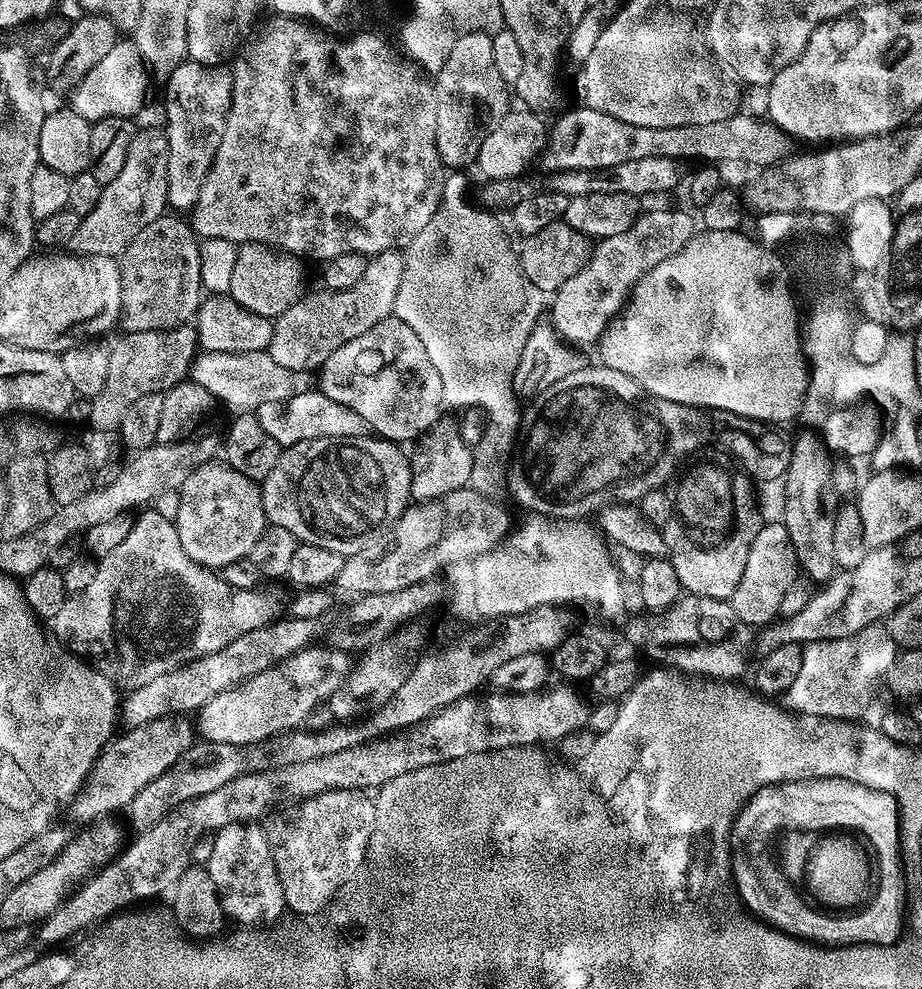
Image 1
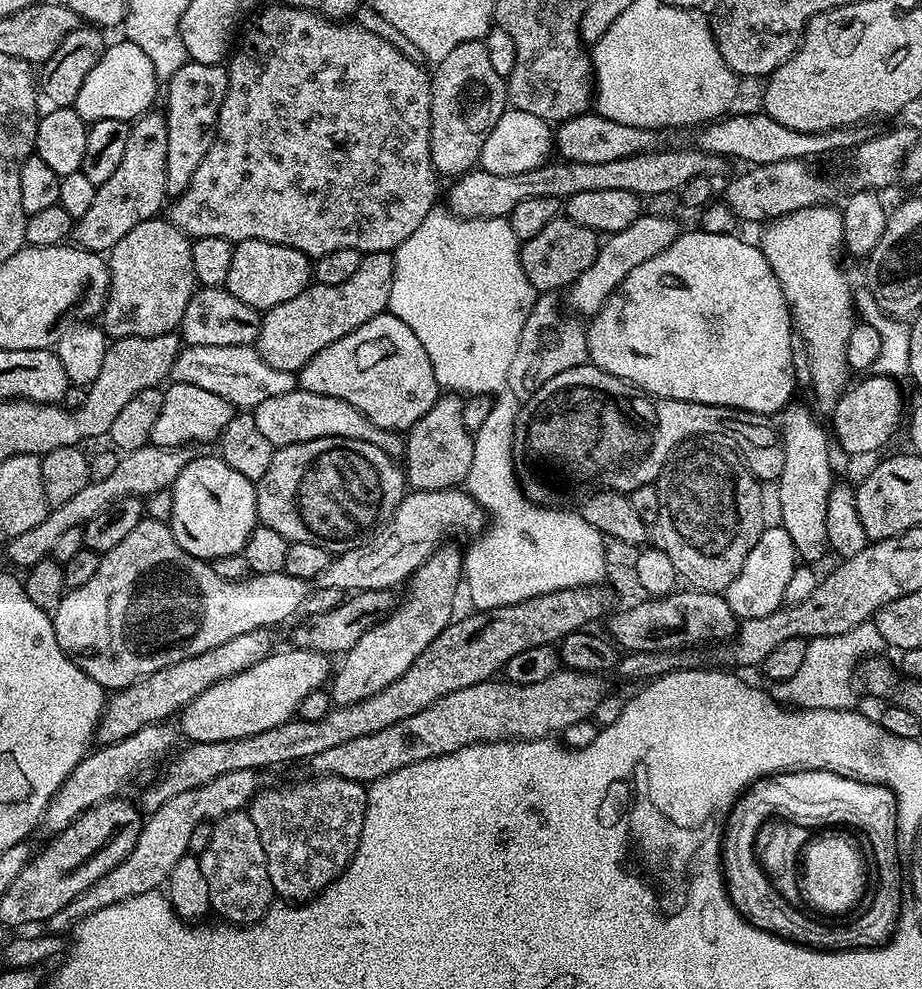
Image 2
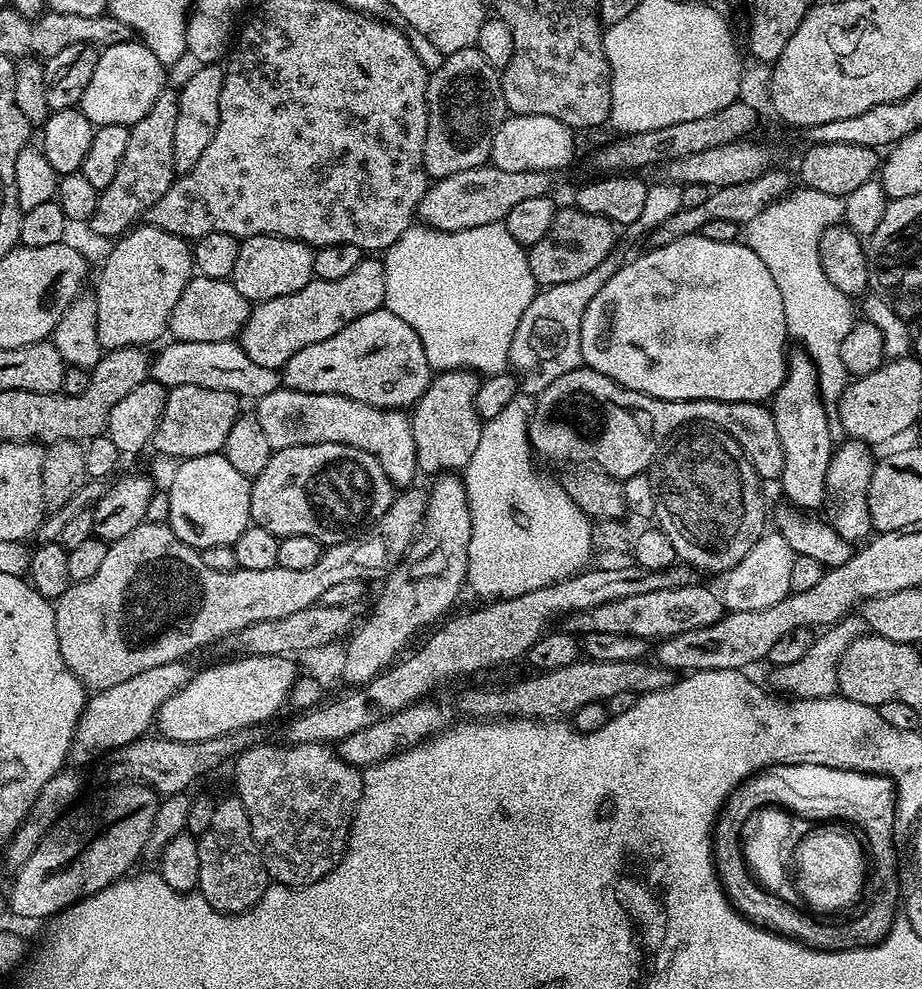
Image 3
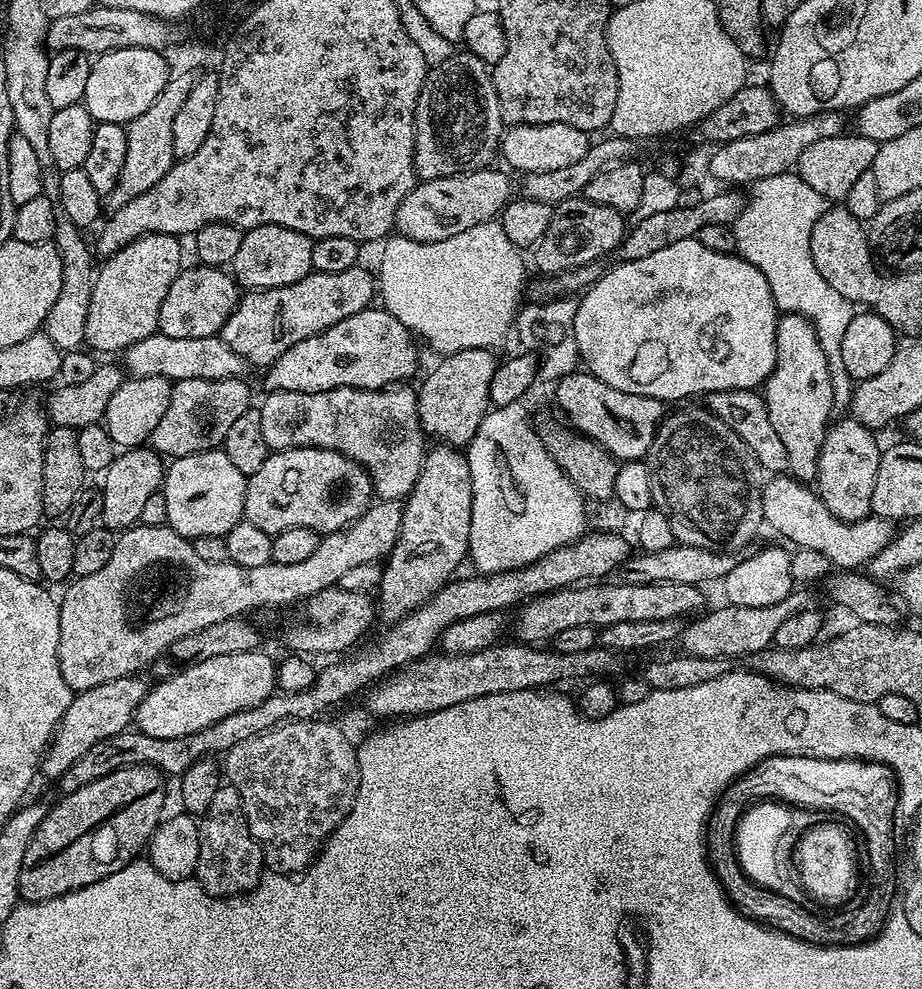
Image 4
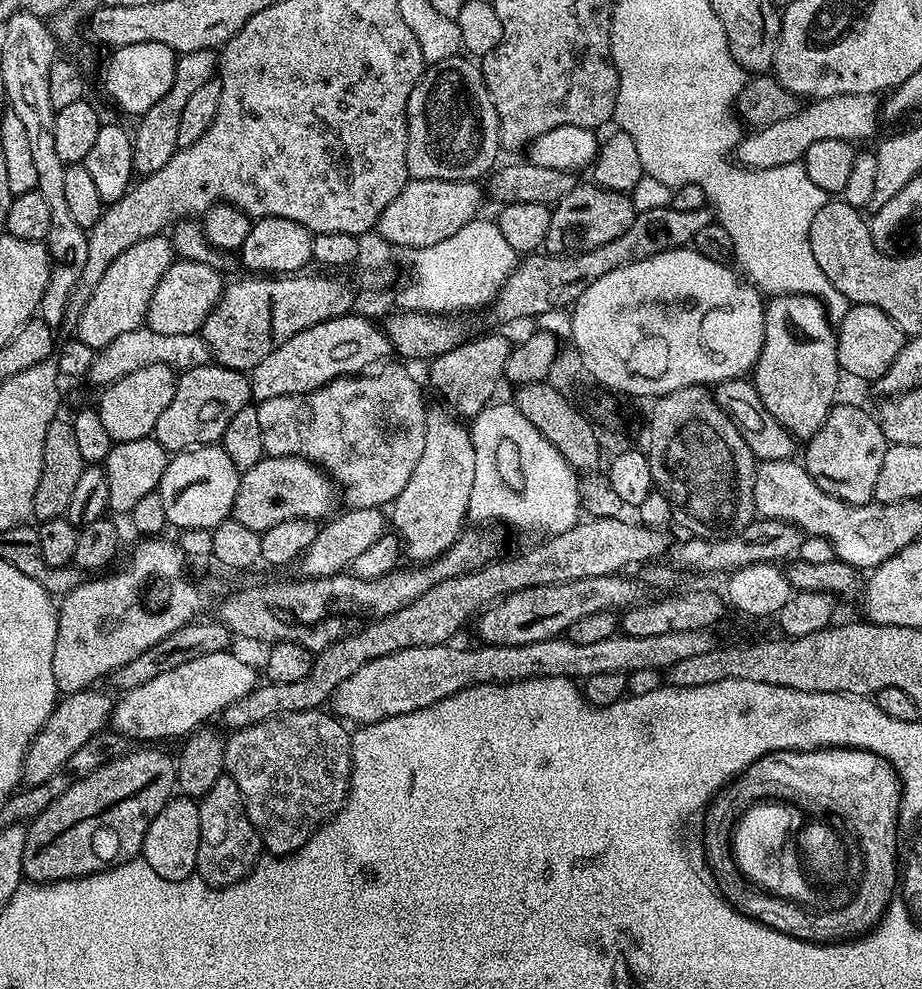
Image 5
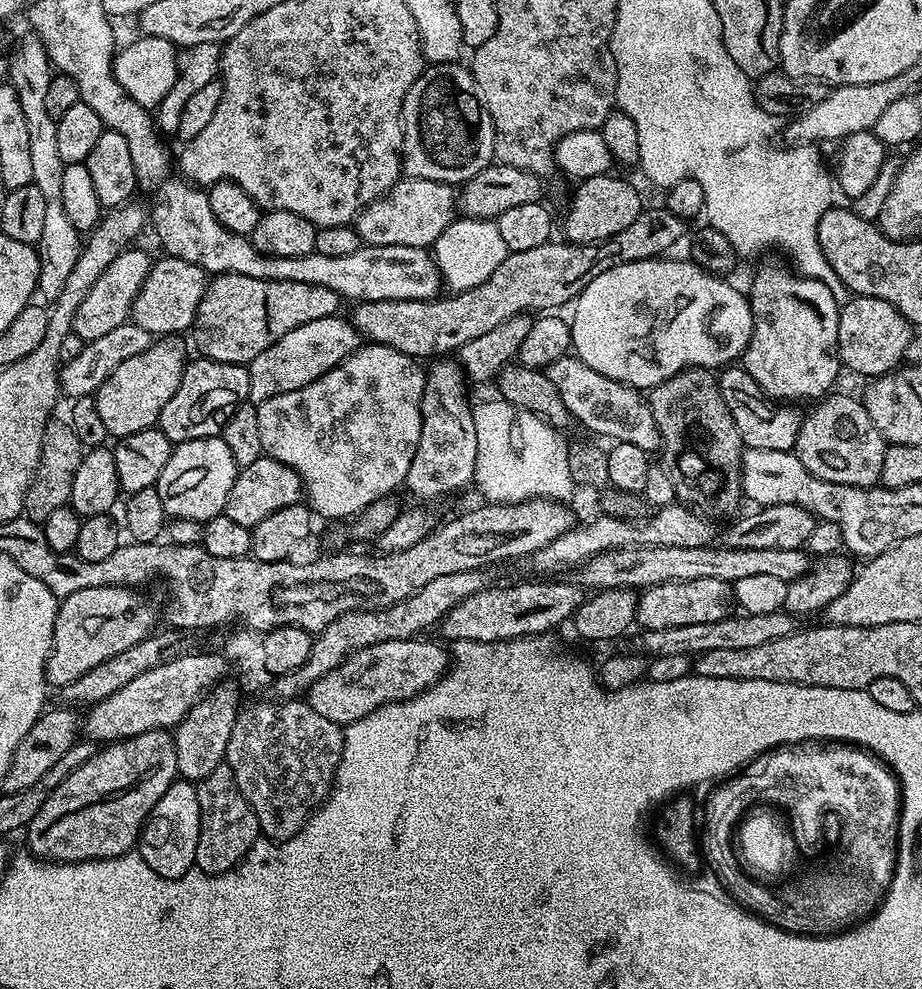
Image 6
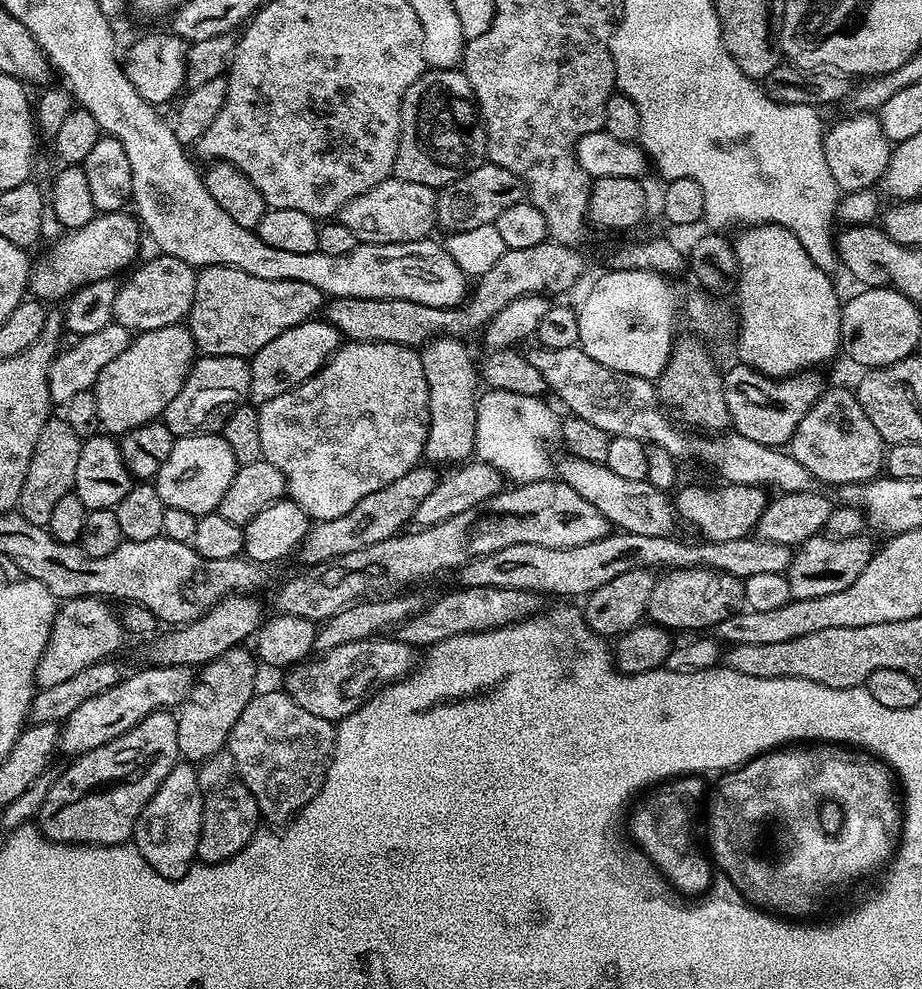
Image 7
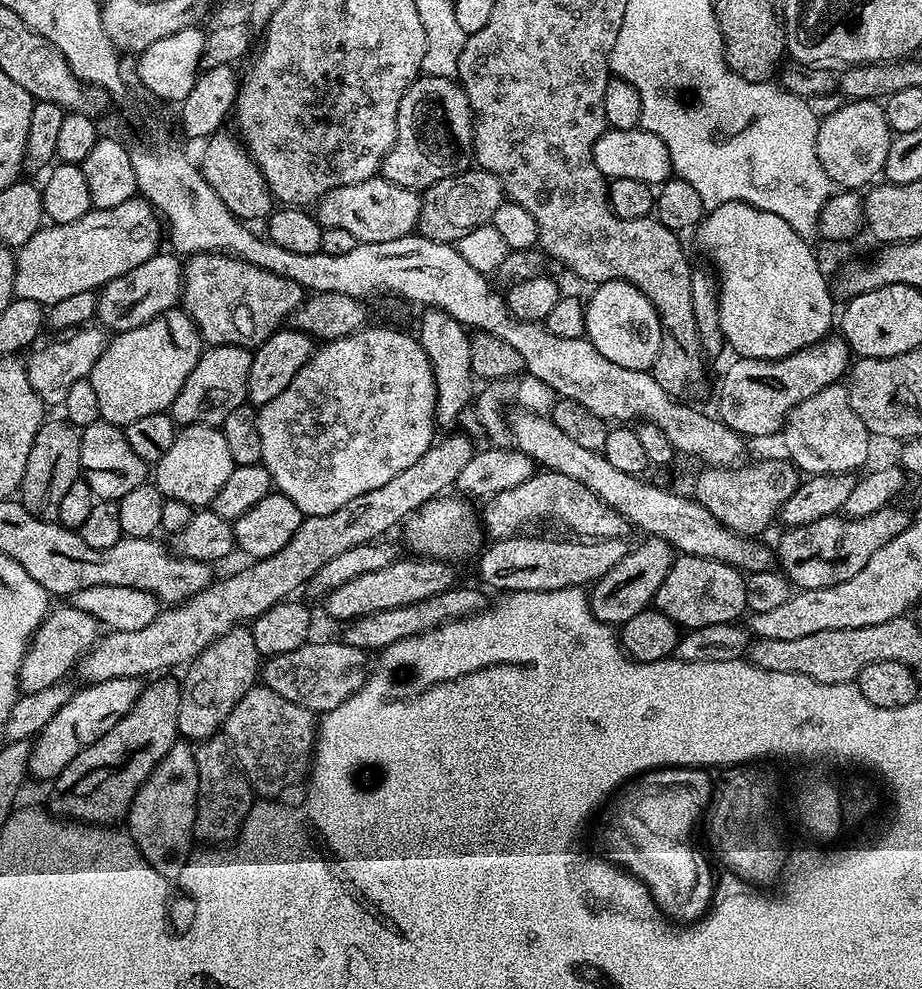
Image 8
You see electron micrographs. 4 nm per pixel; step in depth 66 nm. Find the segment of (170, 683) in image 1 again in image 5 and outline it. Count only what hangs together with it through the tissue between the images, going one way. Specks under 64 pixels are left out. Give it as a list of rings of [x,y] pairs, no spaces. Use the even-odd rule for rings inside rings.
[[[96,691],[69,692],[57,699],[56,709],[50,714],[50,718],[46,718],[42,730],[38,730],[24,755],[22,780],[25,785],[41,784],[46,778],[54,778],[54,774],[63,772],[66,758],[70,758],[70,754],[75,754],[83,744],[90,742],[90,738],[109,727],[114,711],[113,697]]]

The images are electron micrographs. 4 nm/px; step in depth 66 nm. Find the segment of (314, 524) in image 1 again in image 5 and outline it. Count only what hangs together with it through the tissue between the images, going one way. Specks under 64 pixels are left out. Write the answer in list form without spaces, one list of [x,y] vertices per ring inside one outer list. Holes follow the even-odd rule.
[[[265,455],[263,460],[241,471],[231,519],[261,533],[270,530],[270,526],[278,526],[278,522],[327,521],[341,507],[340,500],[342,504],[341,489],[319,464],[301,456]]]

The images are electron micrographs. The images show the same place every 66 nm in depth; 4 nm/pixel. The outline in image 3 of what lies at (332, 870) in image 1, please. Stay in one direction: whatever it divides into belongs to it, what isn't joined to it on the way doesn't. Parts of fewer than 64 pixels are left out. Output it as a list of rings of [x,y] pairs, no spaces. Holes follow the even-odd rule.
[[[265,742],[263,744],[256,744],[252,748],[248,748],[244,752],[241,752],[239,756],[235,757],[234,765],[236,764],[236,769],[233,770],[232,776],[236,779],[236,788],[234,788],[235,795],[240,797],[240,801],[242,802],[242,806],[246,810],[246,814],[250,818],[250,830],[252,831],[252,837],[254,838],[254,842],[257,846],[260,847],[260,853],[262,854],[262,858],[264,859],[264,865],[266,866],[266,870],[268,871],[269,877],[275,883],[278,884],[287,884],[290,888],[301,888],[303,884],[313,884],[314,882],[318,882],[323,878],[326,874],[330,874],[330,870],[334,870],[334,866],[339,862],[341,856],[344,854],[344,849],[348,846],[348,829],[352,826],[352,817],[356,815],[356,807],[358,806],[358,802],[360,801],[360,795],[362,794],[362,786],[364,785],[364,778],[361,772],[361,769],[355,768],[353,764],[347,764],[345,760],[340,757],[339,751],[335,747],[329,746],[327,744],[290,744],[287,742],[279,742],[280,744],[272,744],[273,742]]]

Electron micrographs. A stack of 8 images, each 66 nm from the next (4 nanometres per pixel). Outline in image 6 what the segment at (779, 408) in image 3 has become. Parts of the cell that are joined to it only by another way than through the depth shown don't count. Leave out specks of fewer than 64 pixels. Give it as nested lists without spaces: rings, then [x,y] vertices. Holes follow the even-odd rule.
[[[764,264],[752,280],[750,303],[753,330],[742,357],[742,367],[773,402],[816,402],[835,389],[832,387],[835,386],[840,372],[842,373],[840,356],[836,352],[841,305],[836,303],[834,294],[830,294],[825,284],[788,268],[783,268],[780,264]]]

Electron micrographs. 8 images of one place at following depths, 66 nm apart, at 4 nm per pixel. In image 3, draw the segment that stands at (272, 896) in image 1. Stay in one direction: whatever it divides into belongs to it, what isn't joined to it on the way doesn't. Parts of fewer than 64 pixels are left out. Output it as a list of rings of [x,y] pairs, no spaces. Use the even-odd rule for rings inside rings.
[[[232,794],[229,800],[220,800],[216,805],[209,829],[198,838],[198,892],[214,910],[219,912],[249,912],[268,889],[270,877],[260,847],[254,842],[250,830],[250,818],[242,806],[240,797]]]

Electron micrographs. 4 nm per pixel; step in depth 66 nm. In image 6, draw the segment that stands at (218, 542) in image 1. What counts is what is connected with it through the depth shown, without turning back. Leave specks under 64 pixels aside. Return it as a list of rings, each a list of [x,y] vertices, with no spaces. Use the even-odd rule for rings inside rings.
[[[223,435],[175,445],[170,462],[166,462],[155,486],[158,498],[162,498],[165,517],[194,518],[207,522],[221,515],[237,471],[234,454],[230,454],[230,446],[226,446]]]

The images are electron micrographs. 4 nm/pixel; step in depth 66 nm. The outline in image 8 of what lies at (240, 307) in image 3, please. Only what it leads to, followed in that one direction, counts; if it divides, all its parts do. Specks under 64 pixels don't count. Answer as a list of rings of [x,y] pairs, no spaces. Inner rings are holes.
[[[167,251],[157,252],[149,260],[142,262],[142,266],[134,266],[134,270],[114,278],[99,289],[96,316],[105,329],[113,333],[134,330],[181,303],[184,291],[184,266],[179,255]]]

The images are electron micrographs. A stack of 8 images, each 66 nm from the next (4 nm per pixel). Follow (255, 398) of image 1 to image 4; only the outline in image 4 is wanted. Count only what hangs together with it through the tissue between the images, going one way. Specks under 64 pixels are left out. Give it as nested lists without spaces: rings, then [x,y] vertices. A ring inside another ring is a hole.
[[[153,334],[142,338],[142,342],[134,342],[122,353],[123,367],[132,376],[161,376],[170,381],[186,378],[240,378],[245,375],[246,362],[219,335],[202,338],[170,338]]]

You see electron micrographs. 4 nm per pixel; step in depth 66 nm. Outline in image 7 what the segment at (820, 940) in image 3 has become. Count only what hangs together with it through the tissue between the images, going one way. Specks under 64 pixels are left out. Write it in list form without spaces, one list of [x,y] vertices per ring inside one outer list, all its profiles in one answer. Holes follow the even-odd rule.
[[[820,742],[815,746],[792,746],[787,750],[773,750],[751,757],[747,764],[741,764],[739,768],[733,768],[723,773],[717,780],[720,781],[713,788],[711,785],[710,795],[707,797],[707,800],[709,799],[708,844],[712,847],[711,859],[714,861],[715,867],[743,894],[748,903],[756,905],[757,908],[769,914],[775,914],[781,918],[811,917],[808,915],[818,911],[827,902],[828,896],[836,896],[839,892],[846,891],[851,884],[866,879],[871,872],[878,871],[887,860],[889,863],[893,859],[892,843],[895,840],[897,843],[898,821],[902,816],[901,809],[896,809],[898,792],[894,787],[894,776],[883,760],[863,750],[853,750],[851,747],[837,746],[831,742]],[[824,800],[833,800],[840,807],[840,825],[837,826],[833,836],[826,834],[826,830],[818,830],[818,825],[822,823],[820,807],[823,806]]]

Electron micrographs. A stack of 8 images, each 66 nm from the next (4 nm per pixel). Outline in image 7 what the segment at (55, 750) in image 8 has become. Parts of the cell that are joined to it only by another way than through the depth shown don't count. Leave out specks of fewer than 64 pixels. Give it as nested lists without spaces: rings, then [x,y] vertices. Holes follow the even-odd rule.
[[[144,666],[141,672],[136,672],[133,676],[125,675],[117,684],[110,686],[110,690],[94,698],[86,698],[86,702],[82,702],[78,710],[74,710],[62,721],[58,728],[59,751],[65,752],[68,758],[79,757],[84,752],[92,751],[95,747],[101,747],[104,743],[118,738],[123,732],[128,732],[151,712],[175,709],[188,695],[193,679],[193,669],[182,666]]]

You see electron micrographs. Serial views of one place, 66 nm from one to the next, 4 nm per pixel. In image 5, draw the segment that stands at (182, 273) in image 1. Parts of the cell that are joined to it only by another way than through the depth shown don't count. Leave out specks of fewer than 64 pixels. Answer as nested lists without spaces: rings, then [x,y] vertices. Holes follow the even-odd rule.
[[[164,234],[146,238],[118,254],[118,258],[110,262],[106,274],[102,274],[102,282],[94,286],[94,294],[90,294],[90,302],[86,302],[74,326],[75,339],[95,350],[103,350],[114,342],[114,338],[141,327],[148,318],[150,298],[154,298],[154,290],[158,282],[162,282],[162,274],[170,270],[175,259],[177,254],[172,249],[171,239]]]

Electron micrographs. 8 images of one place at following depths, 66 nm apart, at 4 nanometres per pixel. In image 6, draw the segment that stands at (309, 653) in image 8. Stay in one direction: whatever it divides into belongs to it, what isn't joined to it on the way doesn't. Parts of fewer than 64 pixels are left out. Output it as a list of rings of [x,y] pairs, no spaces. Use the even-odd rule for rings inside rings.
[[[428,638],[395,640],[366,646],[351,652],[330,674],[318,678],[307,690],[306,702],[322,718],[347,726],[366,718],[383,704],[399,704],[413,700],[427,688],[432,687],[444,677],[450,667],[450,656],[443,643],[435,644]]]

